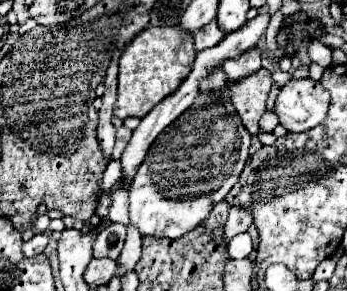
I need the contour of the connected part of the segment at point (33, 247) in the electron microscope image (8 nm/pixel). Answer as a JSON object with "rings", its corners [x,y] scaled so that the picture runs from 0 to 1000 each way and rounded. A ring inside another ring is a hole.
{"rings":[[[101,808],[89,828],[66,835],[61,863],[66,863],[66,876],[72,876],[72,883],[107,883],[107,876],[118,876],[118,869],[130,863],[135,828],[141,828],[141,814],[135,814],[135,808]]]}

